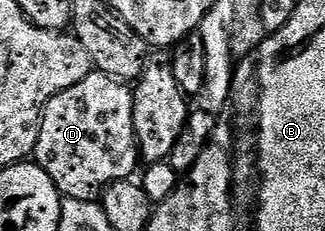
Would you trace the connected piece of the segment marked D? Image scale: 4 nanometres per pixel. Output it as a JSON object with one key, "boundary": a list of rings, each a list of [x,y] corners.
{"boundary":[[[92,70],[85,81],[77,81],[73,89],[57,93],[43,110],[41,129],[35,146],[34,162],[53,181],[60,196],[77,201],[96,202],[113,183],[130,180],[135,166],[140,166],[139,142],[133,125],[133,91],[126,82]]]}

